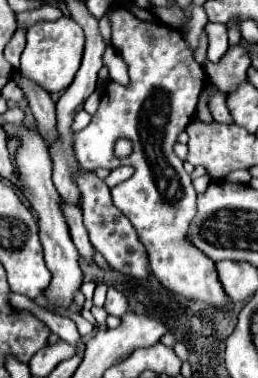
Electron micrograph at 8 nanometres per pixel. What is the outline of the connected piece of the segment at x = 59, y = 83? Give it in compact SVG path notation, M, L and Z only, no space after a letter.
M60 17L56 21L38 21L26 31L26 49L20 59L20 73L24 73L26 79L34 81L48 93L64 91L72 83L76 71L80 69L82 49L84 49L82 27L74 23L70 17Z

